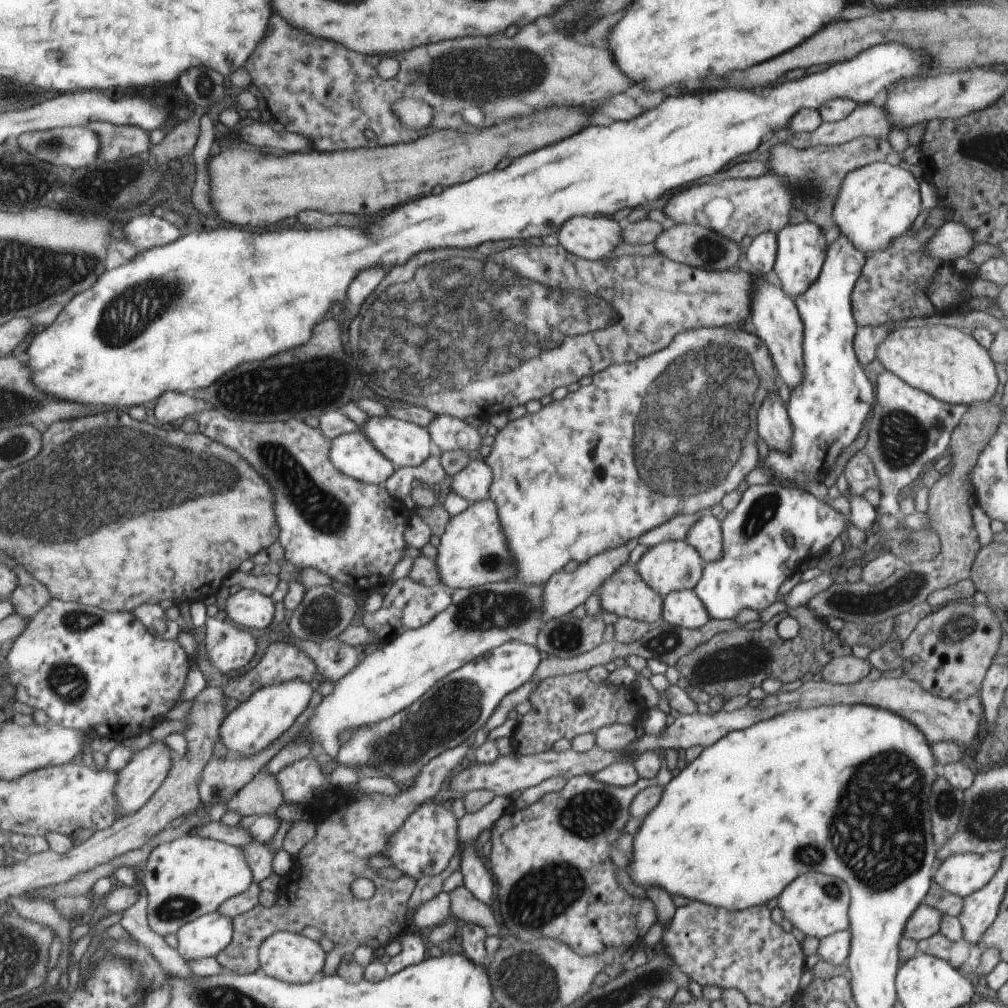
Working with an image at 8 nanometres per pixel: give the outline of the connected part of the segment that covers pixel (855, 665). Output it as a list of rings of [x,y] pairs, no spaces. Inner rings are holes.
[[[839,656],[830,660],[821,672],[823,681],[833,685],[848,685],[865,678],[871,666],[867,658],[861,659],[854,656]]]

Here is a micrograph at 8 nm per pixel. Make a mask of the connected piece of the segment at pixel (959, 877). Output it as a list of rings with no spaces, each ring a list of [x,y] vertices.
[[[1004,852],[951,854],[943,862],[938,862],[933,882],[945,892],[965,898],[993,879],[1002,865]]]

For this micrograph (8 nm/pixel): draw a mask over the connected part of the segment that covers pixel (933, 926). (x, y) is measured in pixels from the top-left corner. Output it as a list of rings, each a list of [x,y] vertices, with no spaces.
[[[921,904],[916,911],[909,916],[908,923],[905,924],[903,936],[918,940],[928,939],[940,931],[941,919],[944,915],[936,908]]]

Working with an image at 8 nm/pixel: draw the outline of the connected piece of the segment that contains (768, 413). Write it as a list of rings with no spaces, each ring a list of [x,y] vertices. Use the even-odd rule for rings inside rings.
[[[775,392],[765,396],[757,412],[757,432],[760,433],[762,447],[789,454],[791,424],[786,405]]]

